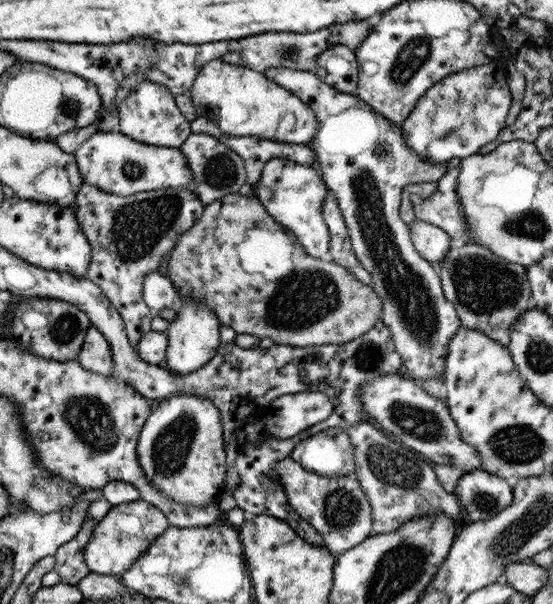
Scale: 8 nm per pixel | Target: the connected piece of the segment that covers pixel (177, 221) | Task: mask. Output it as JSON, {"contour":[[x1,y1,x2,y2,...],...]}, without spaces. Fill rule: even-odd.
{"contour":[[82,181,75,195,75,204,74,218,90,247,90,260,84,276,99,287,112,308,121,316,127,339,134,349,139,337,150,330,149,322,153,317,142,299,142,281,150,271,162,269,164,260,174,248,179,236,195,224,205,205,202,205,194,191,188,188,162,188,159,191,152,190,135,193,129,197,119,197,99,191,95,186,87,185,85,181]]}

